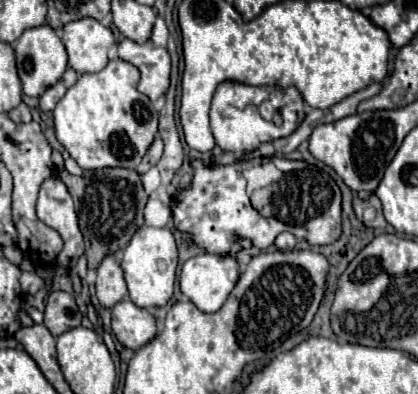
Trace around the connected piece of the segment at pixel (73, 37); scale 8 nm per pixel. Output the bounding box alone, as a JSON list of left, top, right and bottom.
[60,18,116,74]

